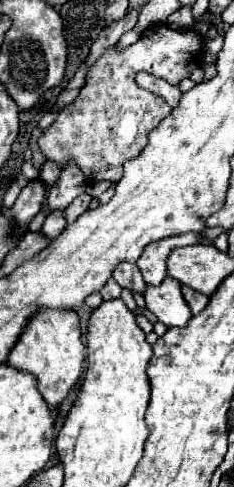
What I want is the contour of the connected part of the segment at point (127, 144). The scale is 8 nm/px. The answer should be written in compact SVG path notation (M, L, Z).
M168 26L150 28L136 44L124 50L106 50L92 64L78 98L60 110L56 122L40 136L38 146L42 154L60 168L74 160L88 182L118 182L122 178L122 164L140 156L140 150L148 144L148 134L172 112L162 96L136 84L136 74L148 72L164 78L168 84L180 84L184 78L190 78L194 68L202 66L202 54L204 42L196 32L180 32Z

